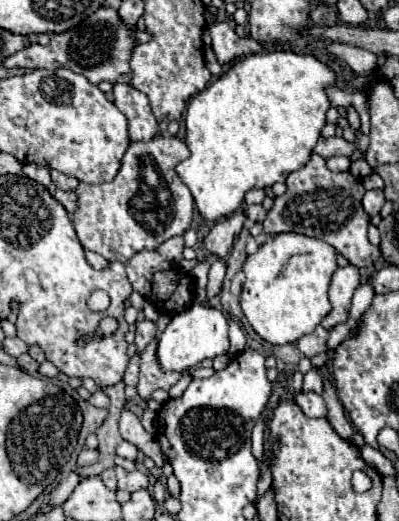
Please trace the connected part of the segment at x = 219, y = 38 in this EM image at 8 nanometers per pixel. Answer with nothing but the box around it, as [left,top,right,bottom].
[209,22,263,64]

